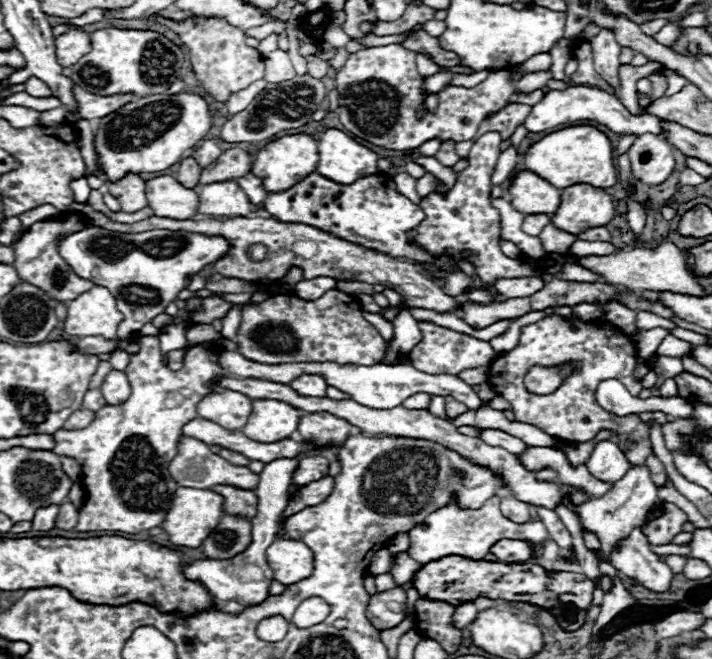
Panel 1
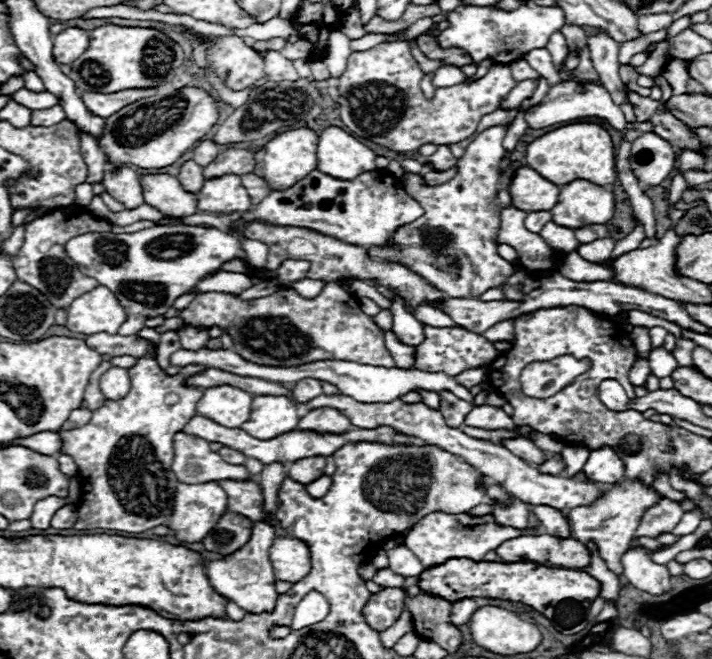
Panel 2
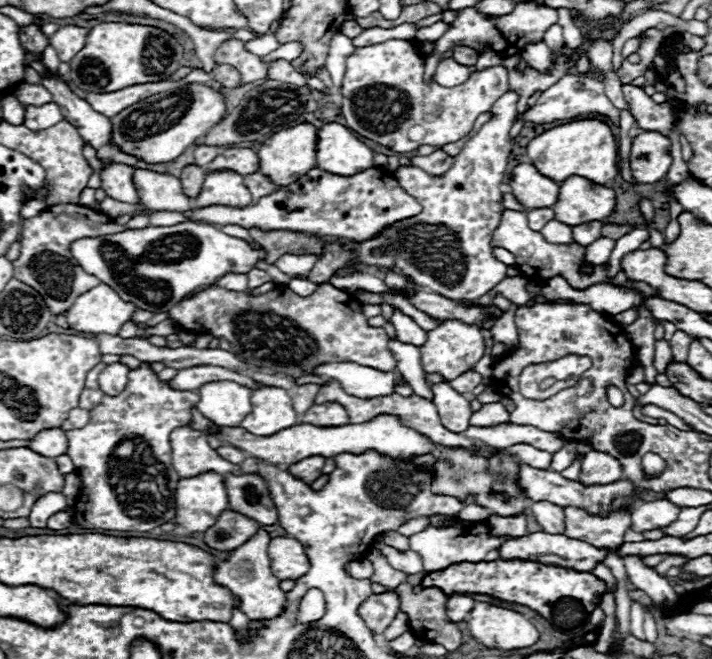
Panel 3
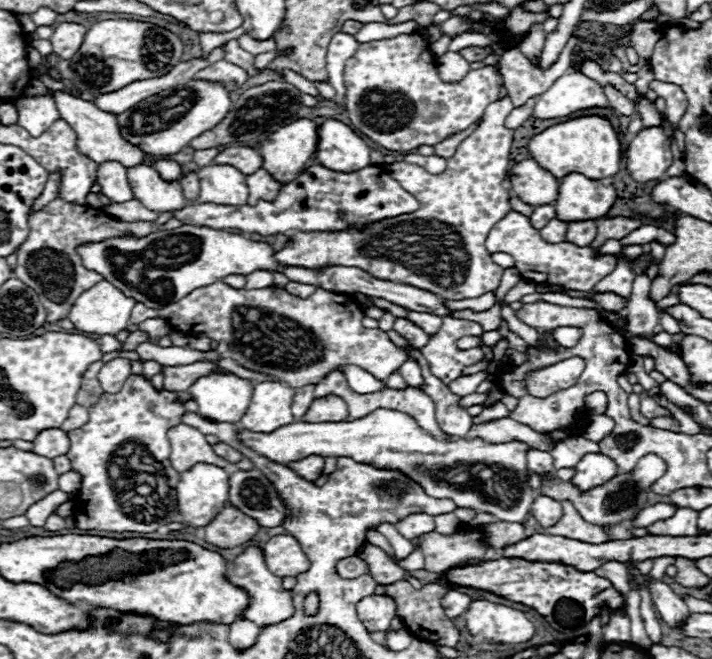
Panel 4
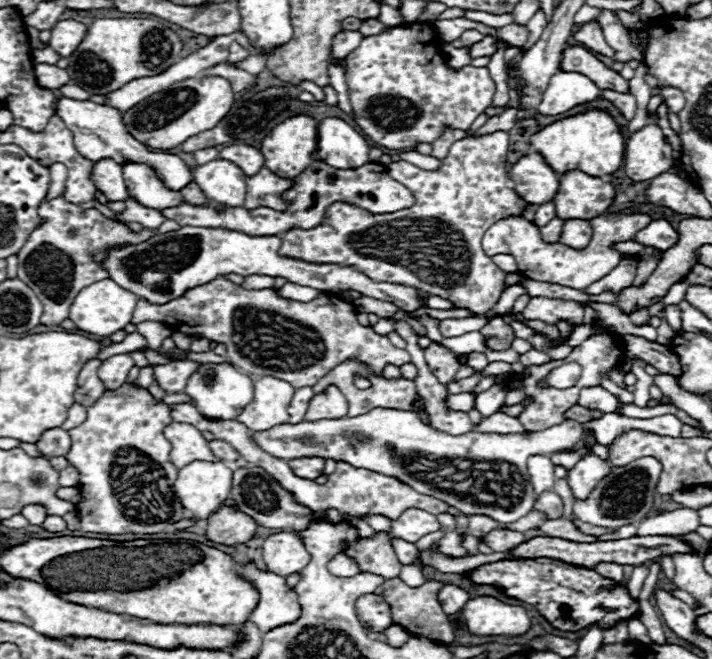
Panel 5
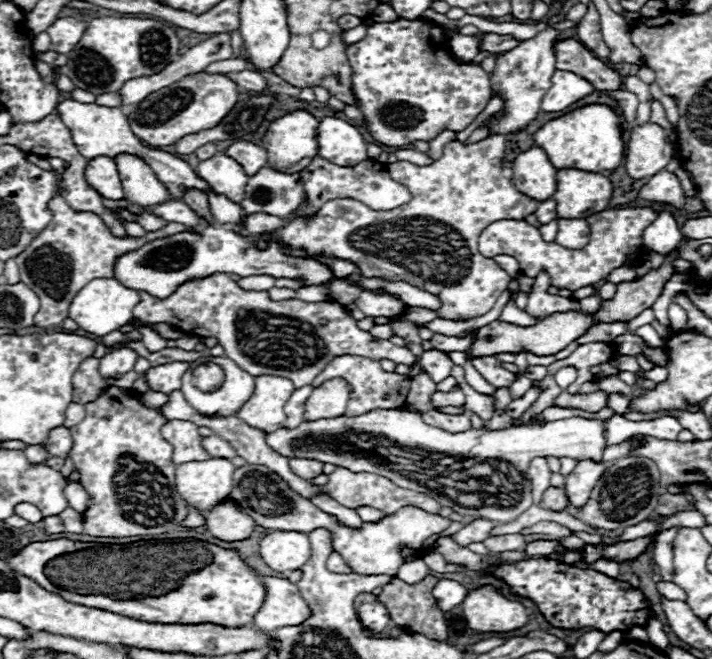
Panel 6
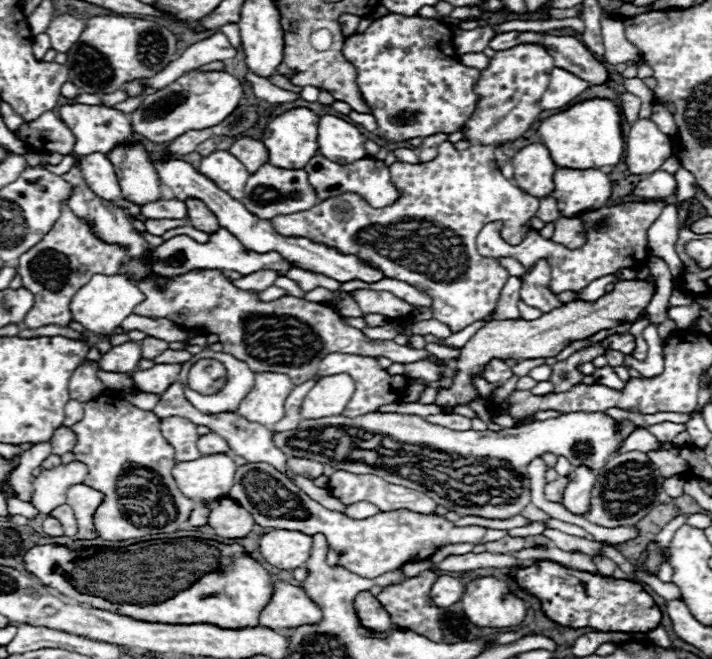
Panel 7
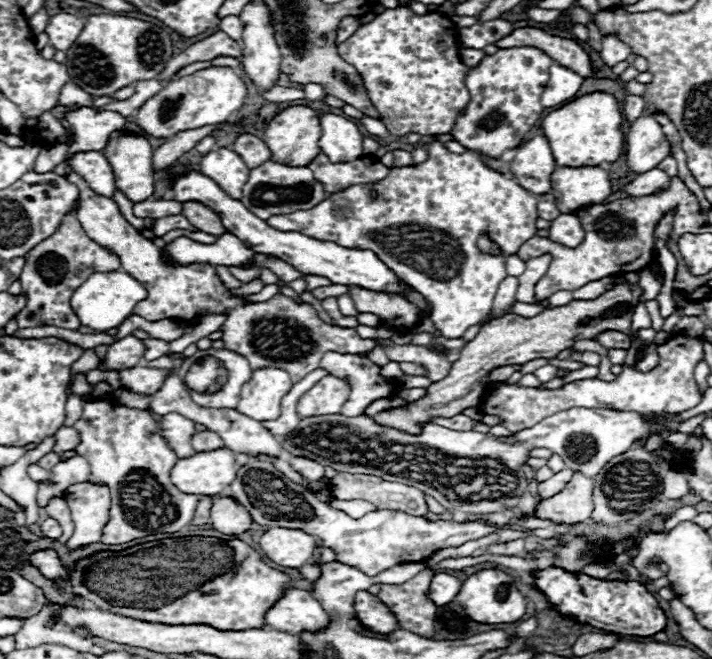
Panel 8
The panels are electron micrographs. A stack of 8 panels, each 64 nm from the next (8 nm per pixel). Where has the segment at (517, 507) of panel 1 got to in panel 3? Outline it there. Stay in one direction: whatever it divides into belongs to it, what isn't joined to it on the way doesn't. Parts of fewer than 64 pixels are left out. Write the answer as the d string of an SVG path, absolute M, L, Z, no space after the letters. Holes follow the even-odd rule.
M520 514L516 518L502 518L502 516L490 516L488 528L492 530L492 536L508 536L508 538L522 538L526 534L526 516Z

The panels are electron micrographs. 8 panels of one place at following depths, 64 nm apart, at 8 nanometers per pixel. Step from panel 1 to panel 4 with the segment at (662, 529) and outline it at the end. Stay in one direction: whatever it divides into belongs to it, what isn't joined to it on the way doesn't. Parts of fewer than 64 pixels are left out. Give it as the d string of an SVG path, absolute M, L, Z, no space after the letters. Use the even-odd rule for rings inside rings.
M654 504L654 506L646 506L646 508L636 516L636 520L634 520L632 524L644 528L644 526L650 526L652 522L656 522L656 520L664 520L664 518L672 516L674 512L676 512L676 508L670 506L670 504Z

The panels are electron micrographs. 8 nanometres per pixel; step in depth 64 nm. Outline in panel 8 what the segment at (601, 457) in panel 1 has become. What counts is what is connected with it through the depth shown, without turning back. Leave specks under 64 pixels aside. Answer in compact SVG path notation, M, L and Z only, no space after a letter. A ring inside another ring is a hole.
M576 472L560 494L536 504L536 516L558 524L578 524L588 520L592 514L592 484L592 478Z

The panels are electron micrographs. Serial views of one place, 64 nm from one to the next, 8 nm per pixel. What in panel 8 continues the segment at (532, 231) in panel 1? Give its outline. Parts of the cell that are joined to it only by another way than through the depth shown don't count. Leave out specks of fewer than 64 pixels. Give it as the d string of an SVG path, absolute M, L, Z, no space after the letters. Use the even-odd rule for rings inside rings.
M550 192L538 196L538 216L544 220L554 220L560 216L560 210L556 208L556 200Z

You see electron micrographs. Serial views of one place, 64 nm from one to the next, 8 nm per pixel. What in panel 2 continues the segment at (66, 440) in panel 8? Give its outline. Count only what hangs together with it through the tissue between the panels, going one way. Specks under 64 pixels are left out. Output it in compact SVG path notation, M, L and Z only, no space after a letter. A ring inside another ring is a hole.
M38 432L34 436L28 436L28 438L20 438L20 440L14 440L14 444L22 444L34 452L42 452L42 454L48 454L48 456L56 456L60 454L62 450L62 440L60 440L60 434L58 432Z

